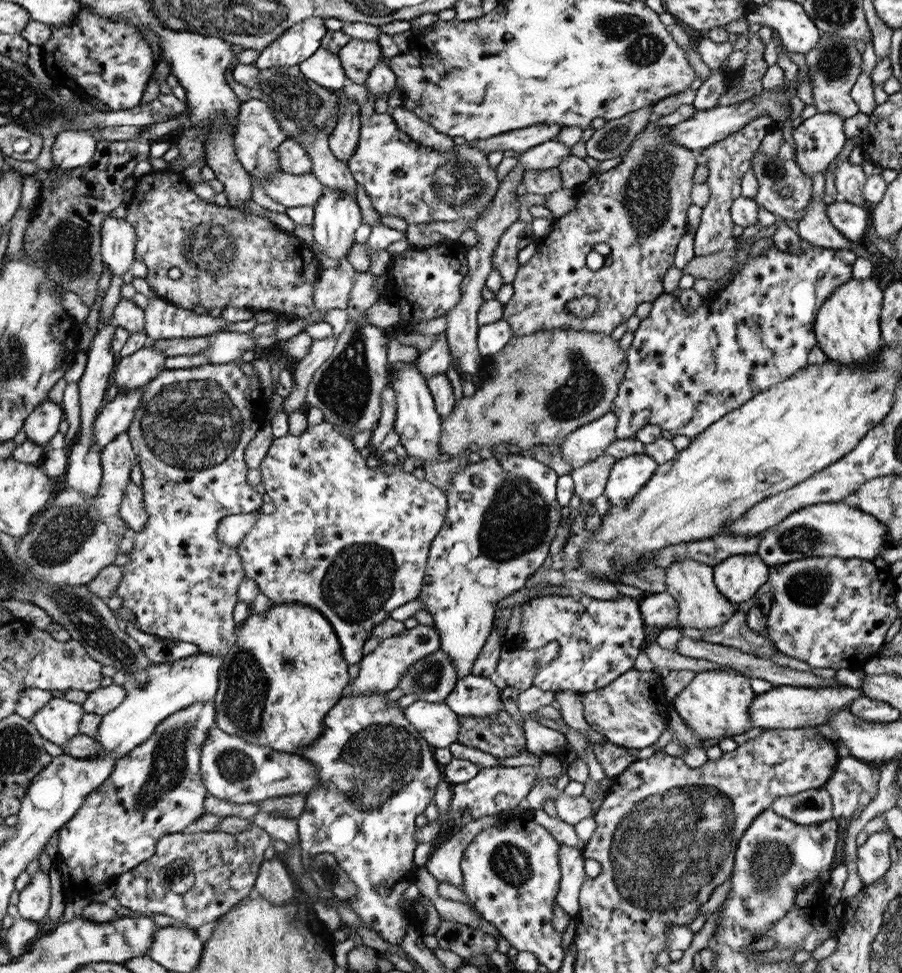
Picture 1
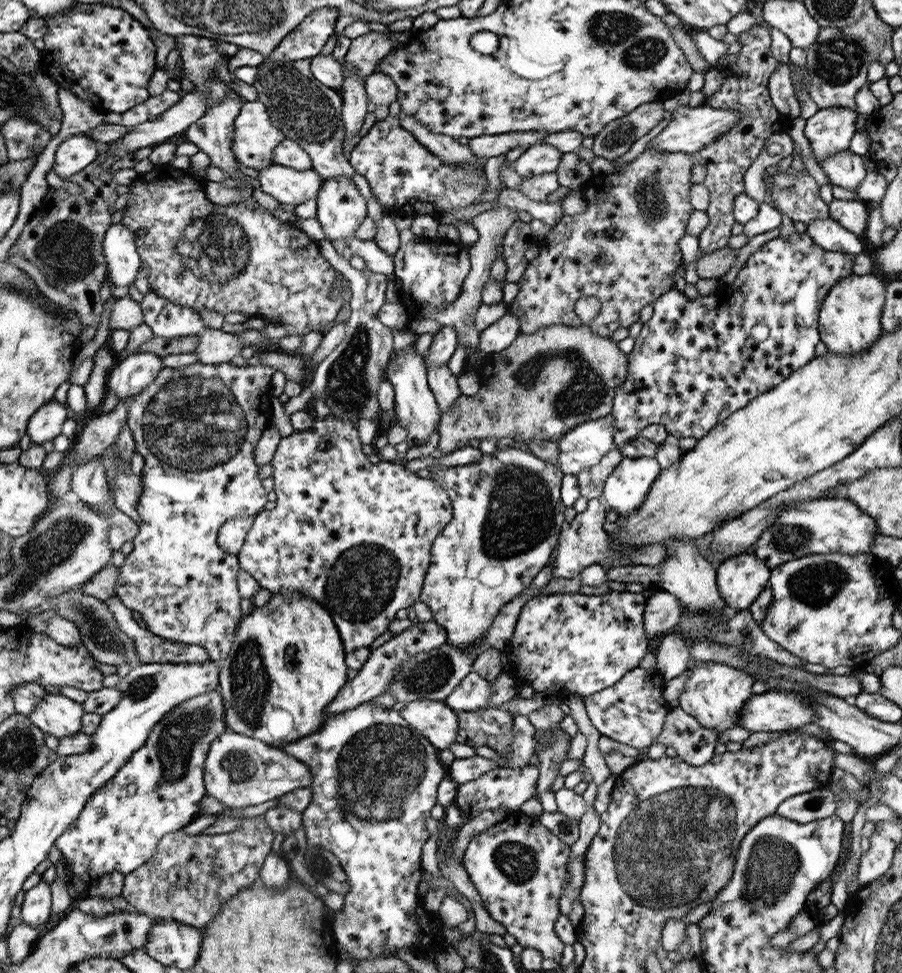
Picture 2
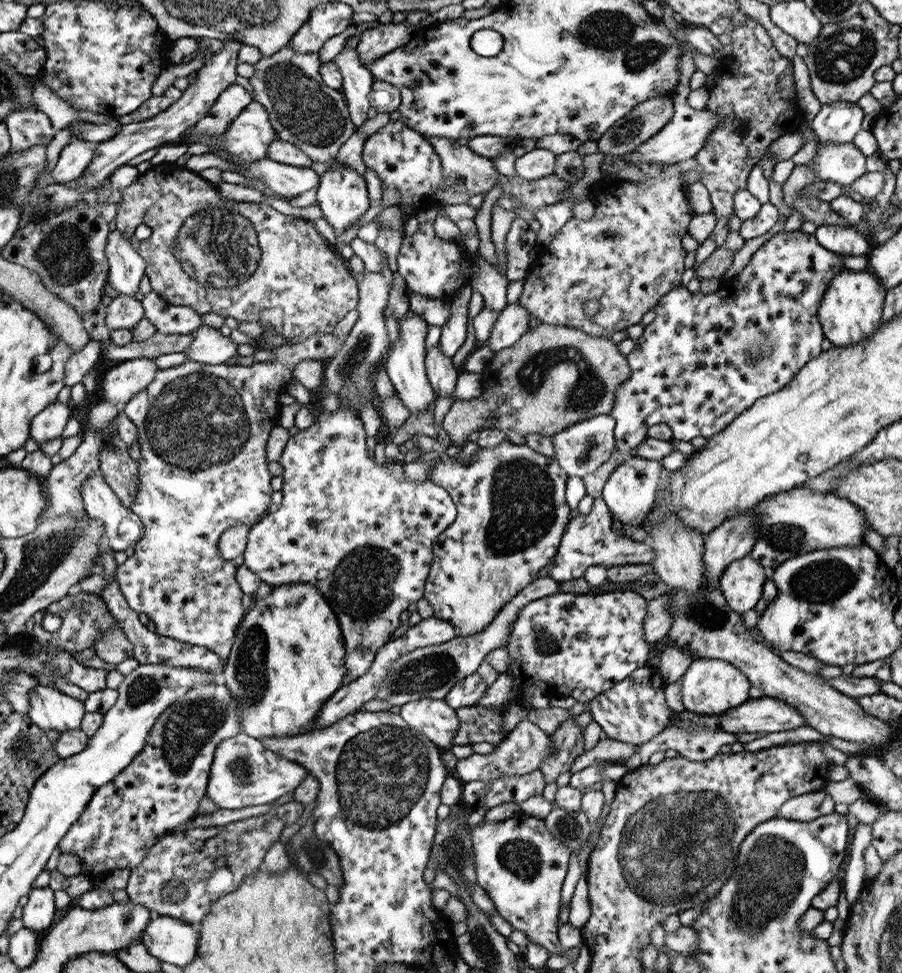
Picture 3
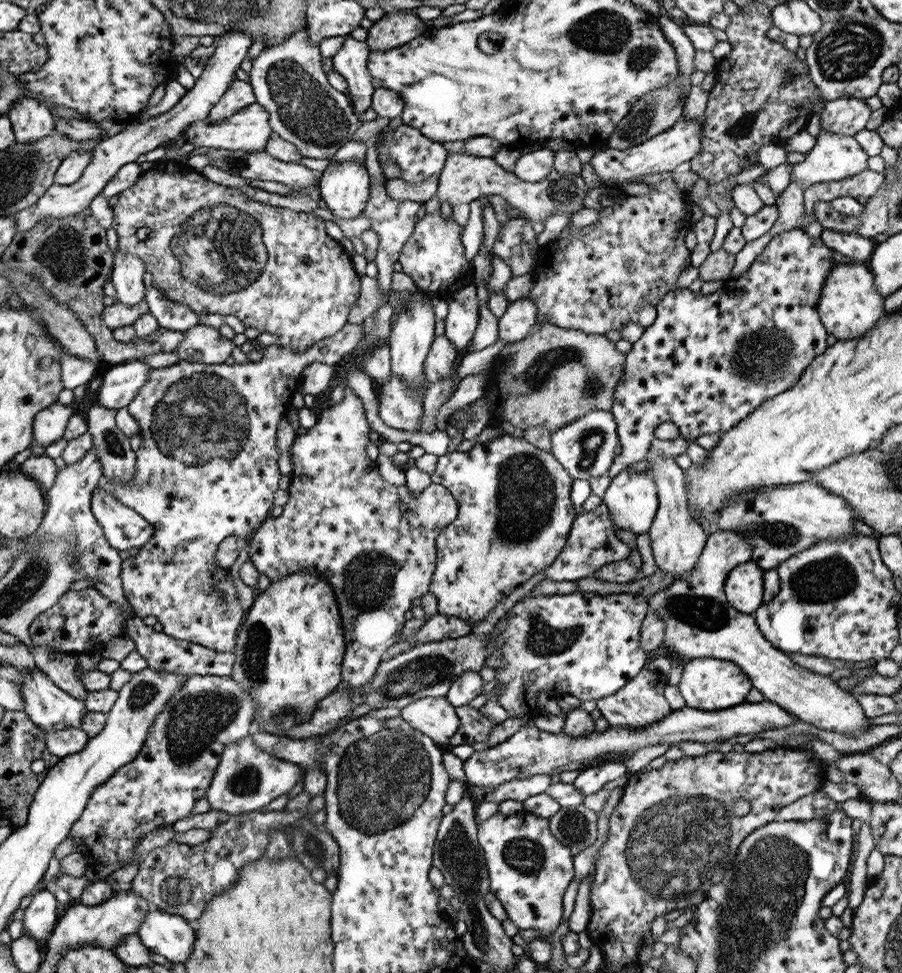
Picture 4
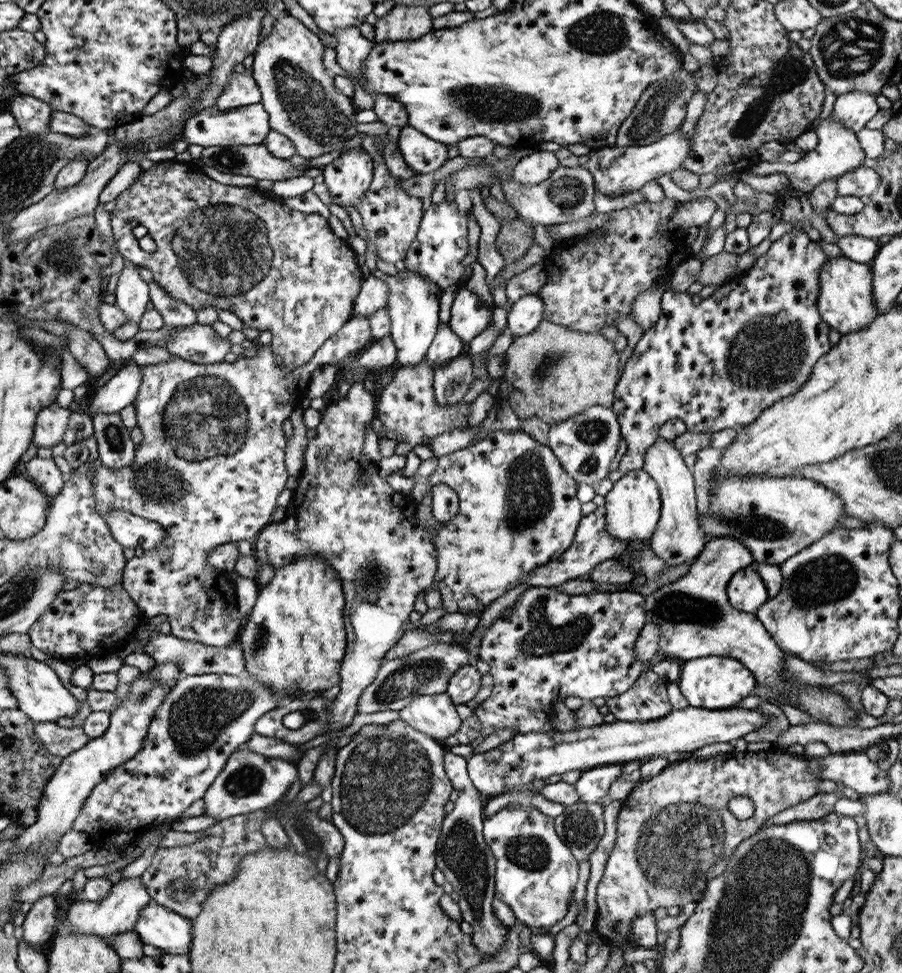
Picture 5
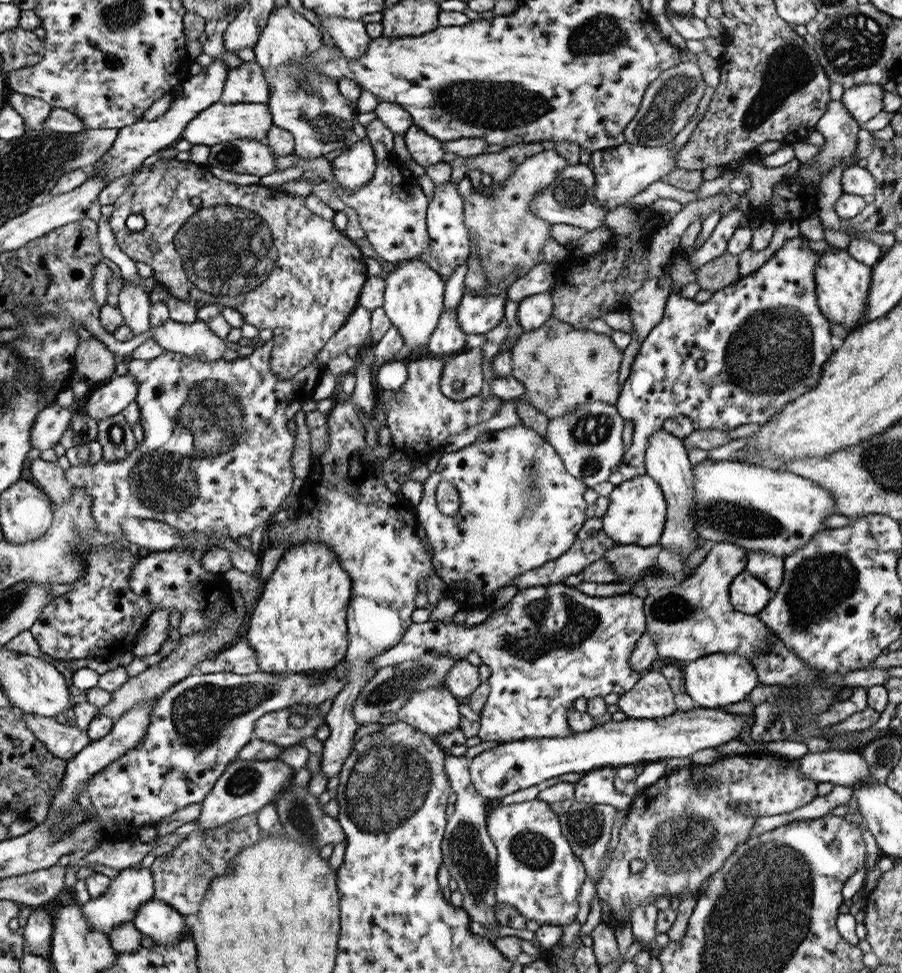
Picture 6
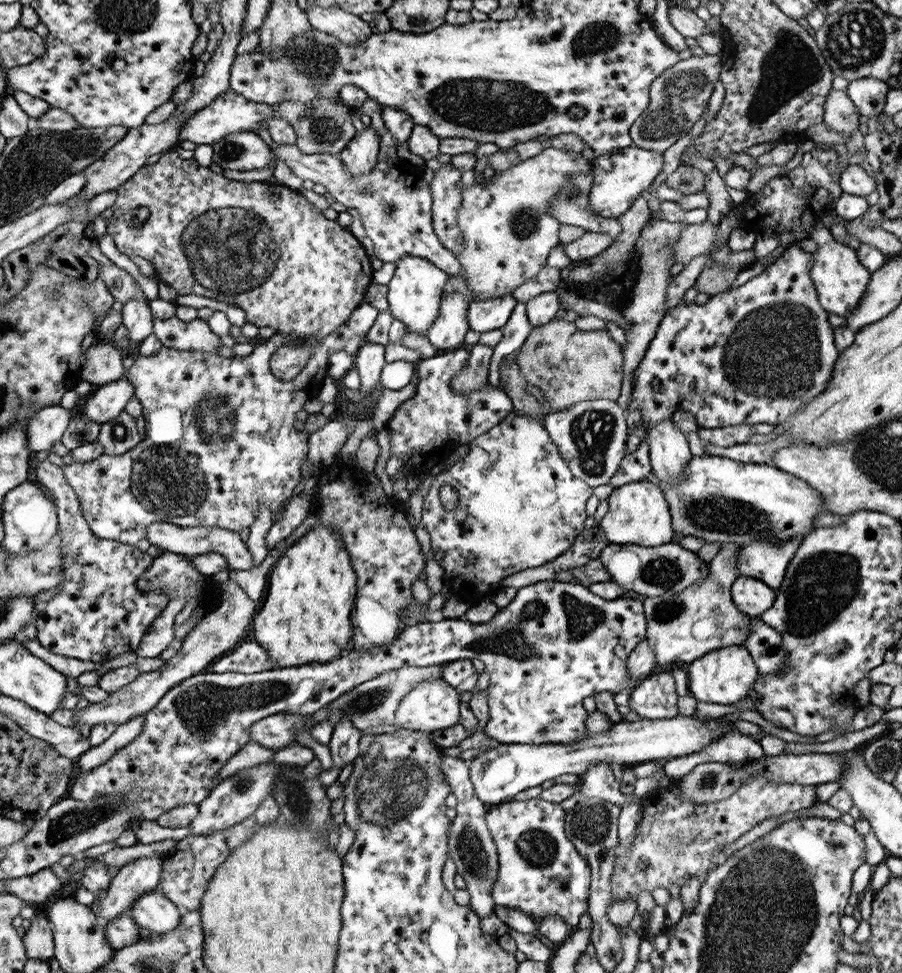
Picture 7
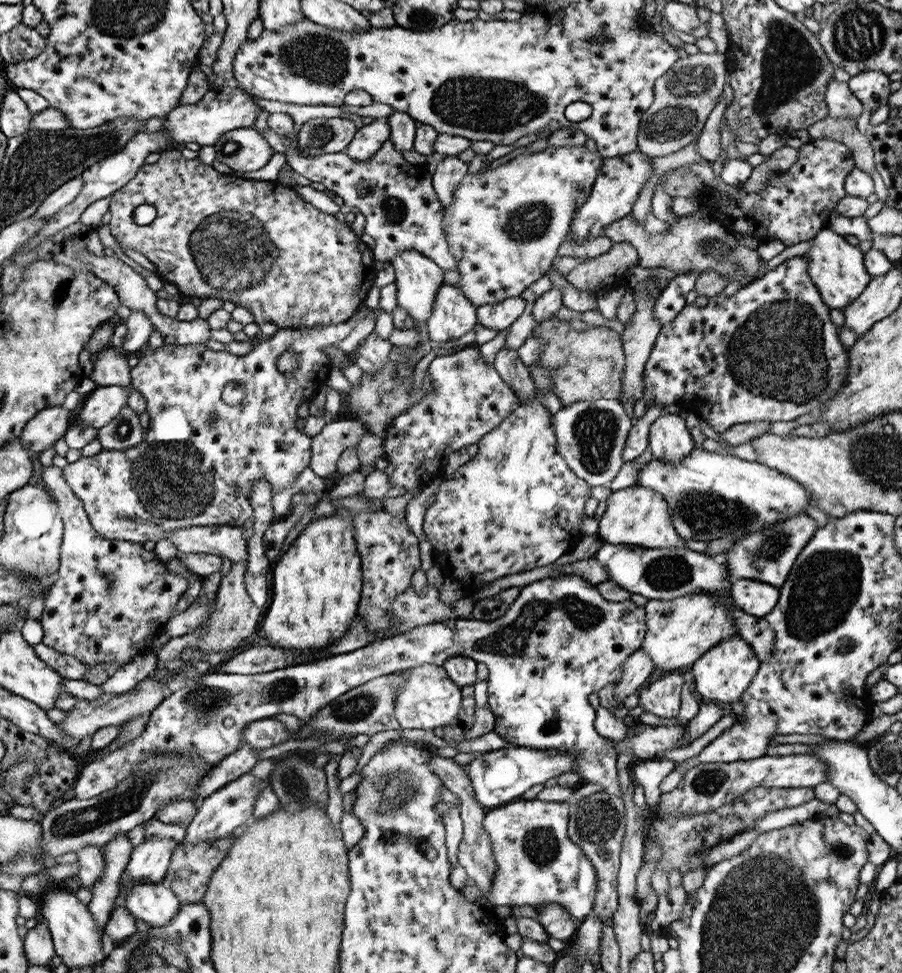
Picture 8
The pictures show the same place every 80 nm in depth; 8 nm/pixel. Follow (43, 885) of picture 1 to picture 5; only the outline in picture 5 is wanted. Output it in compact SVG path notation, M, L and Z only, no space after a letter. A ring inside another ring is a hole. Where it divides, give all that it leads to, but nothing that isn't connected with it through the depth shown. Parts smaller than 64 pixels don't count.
M53 896L40 897L27 912L23 922L23 938L34 948L50 942L56 928L56 900Z

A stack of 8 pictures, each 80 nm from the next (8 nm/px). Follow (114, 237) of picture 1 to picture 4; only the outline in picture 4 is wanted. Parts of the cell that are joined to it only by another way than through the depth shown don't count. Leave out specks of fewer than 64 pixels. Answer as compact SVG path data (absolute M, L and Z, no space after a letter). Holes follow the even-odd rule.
M116 244L113 250L115 251L115 270L112 271L112 284L116 289L116 300L125 305L144 305L146 289L142 275L146 268L142 259L135 254L123 251Z

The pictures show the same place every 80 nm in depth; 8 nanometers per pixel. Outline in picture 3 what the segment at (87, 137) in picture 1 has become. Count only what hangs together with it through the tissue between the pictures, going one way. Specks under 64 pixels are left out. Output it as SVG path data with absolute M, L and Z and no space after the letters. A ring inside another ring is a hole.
M74 139L66 144L60 158L51 172L56 183L77 181L83 176L85 170L90 166L94 158L93 145L87 141Z

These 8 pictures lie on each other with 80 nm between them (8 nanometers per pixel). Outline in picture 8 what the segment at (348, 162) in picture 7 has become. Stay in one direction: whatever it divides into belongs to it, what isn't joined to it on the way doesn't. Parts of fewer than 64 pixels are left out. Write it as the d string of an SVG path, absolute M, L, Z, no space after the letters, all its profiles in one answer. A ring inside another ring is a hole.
M386 117L374 118L372 123L356 131L355 139L345 149L346 155L356 162L364 162L376 156L382 144L392 136L391 125Z

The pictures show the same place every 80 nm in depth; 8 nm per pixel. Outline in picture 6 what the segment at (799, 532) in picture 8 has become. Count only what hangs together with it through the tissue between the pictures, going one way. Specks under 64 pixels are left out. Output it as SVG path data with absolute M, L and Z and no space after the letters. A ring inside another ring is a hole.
M764 551L748 552L744 571L752 573L774 593L781 587L786 557L776 557Z

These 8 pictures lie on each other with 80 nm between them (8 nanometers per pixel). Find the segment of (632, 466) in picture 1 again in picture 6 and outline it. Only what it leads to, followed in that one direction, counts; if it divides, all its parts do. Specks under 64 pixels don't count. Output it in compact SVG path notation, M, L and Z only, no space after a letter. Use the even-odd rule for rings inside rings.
M633 476L618 484L608 496L610 503L606 514L601 518L606 536L620 545L637 545L640 547L656 546L666 524L668 505L664 499L664 492L651 476Z

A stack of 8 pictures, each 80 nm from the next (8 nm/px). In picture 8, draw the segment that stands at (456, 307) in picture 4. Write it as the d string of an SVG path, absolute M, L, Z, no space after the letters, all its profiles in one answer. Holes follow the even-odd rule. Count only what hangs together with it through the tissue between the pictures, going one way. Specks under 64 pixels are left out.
M510 297L494 304L483 304L476 307L477 326L482 325L484 328L504 331L522 314L525 309L526 301L522 297Z

